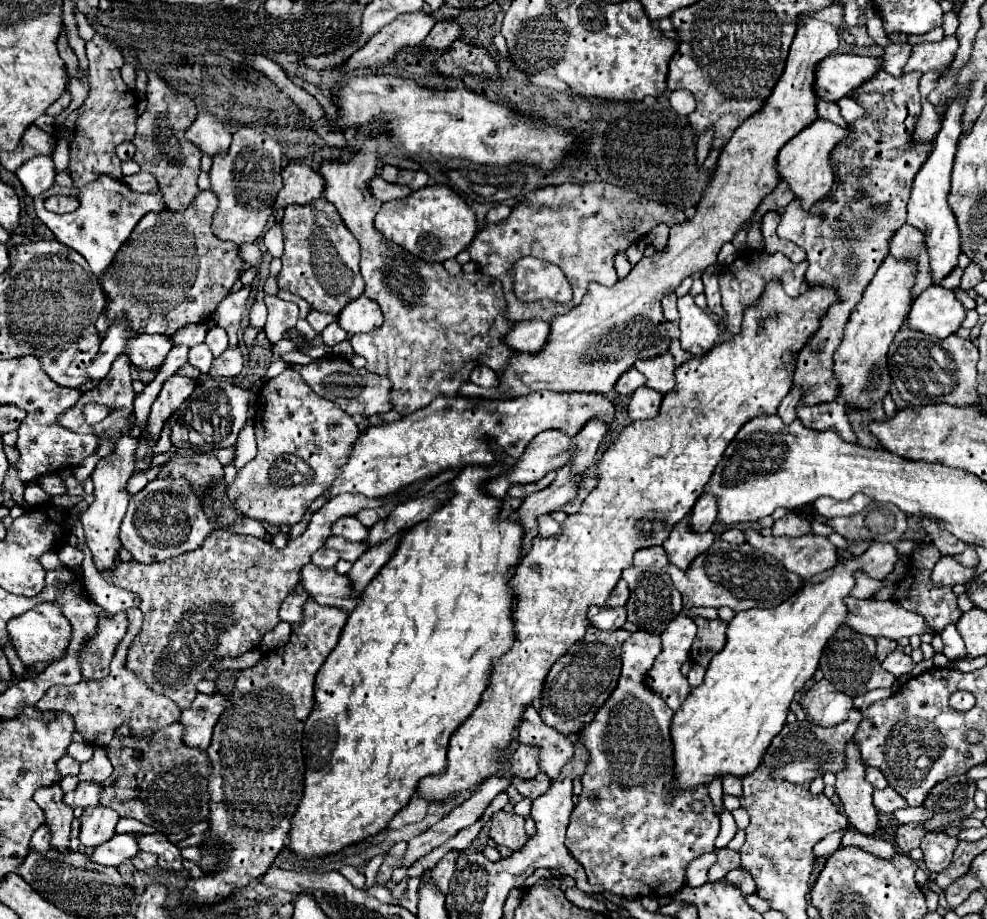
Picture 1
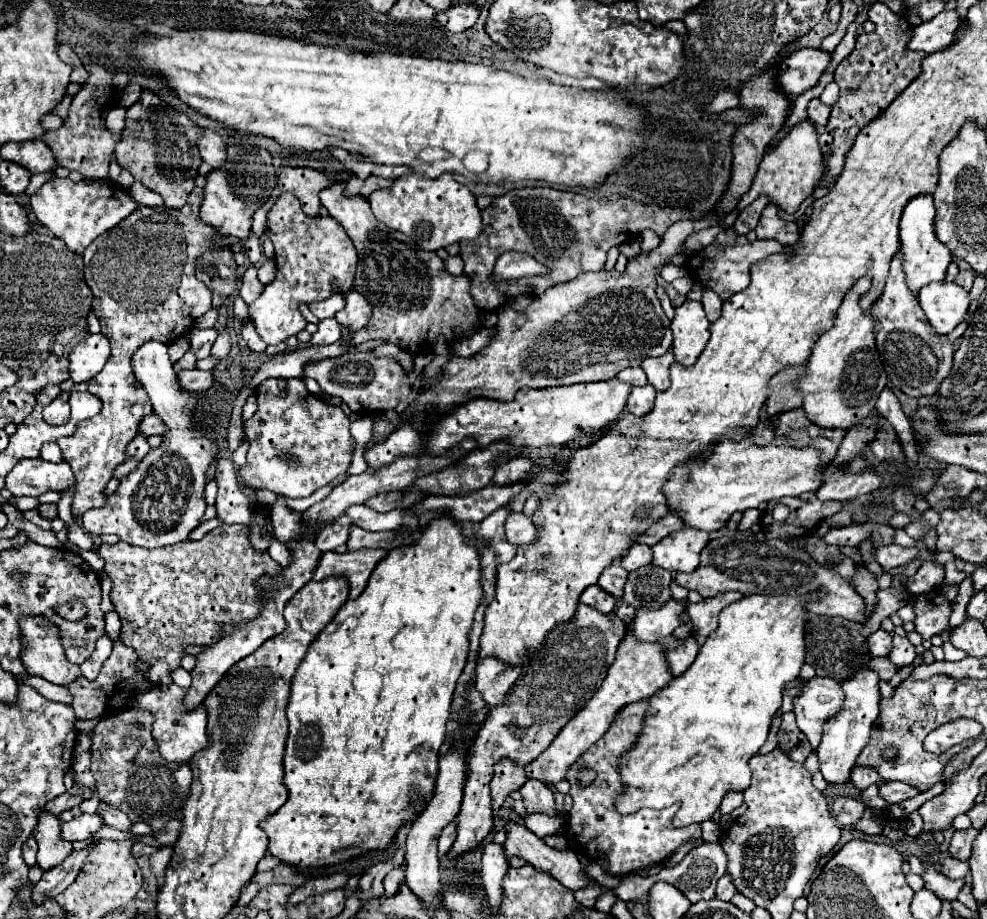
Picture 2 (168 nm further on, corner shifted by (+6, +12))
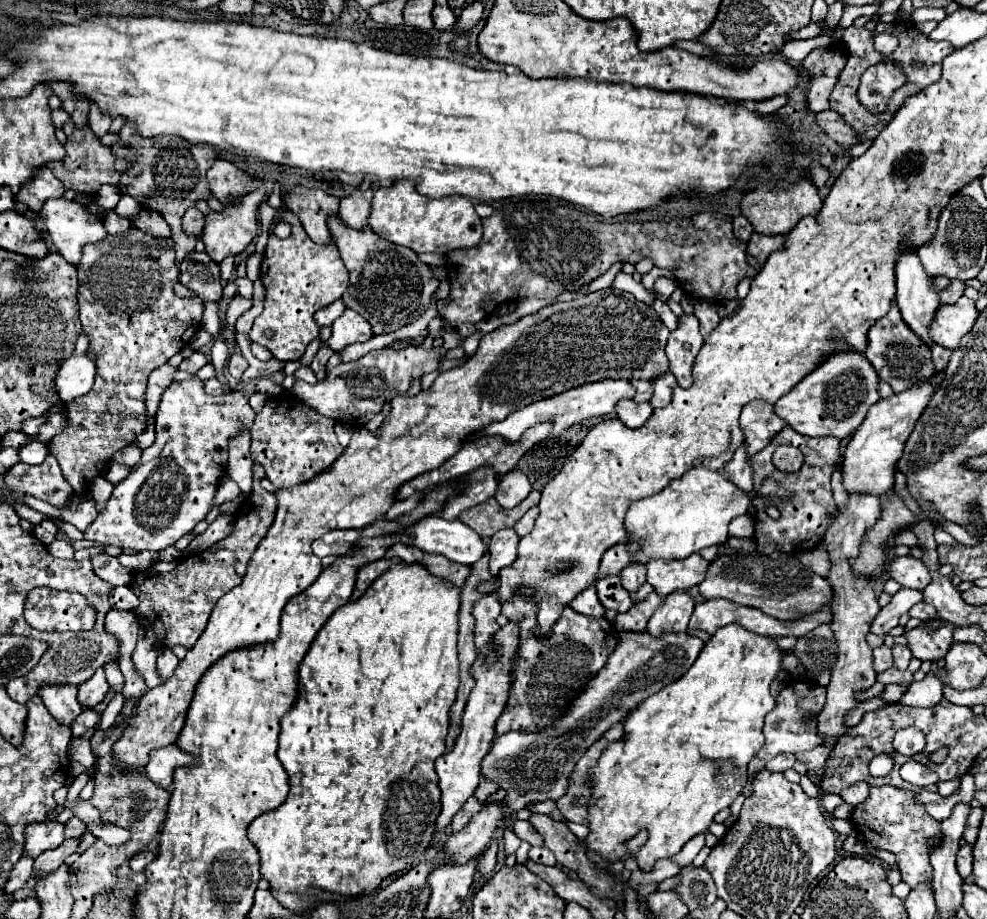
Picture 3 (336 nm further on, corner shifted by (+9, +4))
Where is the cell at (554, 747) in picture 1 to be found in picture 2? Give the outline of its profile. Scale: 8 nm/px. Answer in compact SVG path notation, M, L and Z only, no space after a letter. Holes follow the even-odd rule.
M484 658L476 668L476 688L480 688L480 694L490 704L490 708L504 704L510 684L514 684L520 674L520 668L504 668L506 666L494 658ZM502 684L506 684L506 688Z

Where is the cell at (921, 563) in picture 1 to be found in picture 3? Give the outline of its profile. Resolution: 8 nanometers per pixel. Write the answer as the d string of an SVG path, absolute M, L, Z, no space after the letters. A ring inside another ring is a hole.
M923 622L921 626L917 626L913 630L905 630L903 636L907 638L907 646L909 646L909 650L913 652L915 658L919 658L921 662L925 662L925 660L937 662L937 660L945 658L945 652L949 652L949 648L953 644L953 630L955 630L955 626L949 624L949 622L945 622L941 628L935 630L935 628L927 628L925 624L929 624L929 622Z

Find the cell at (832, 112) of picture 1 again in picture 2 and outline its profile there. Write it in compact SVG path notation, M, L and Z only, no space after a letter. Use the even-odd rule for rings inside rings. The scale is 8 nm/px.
M814 98L814 100L810 100L810 104L808 104L808 118L816 124L816 126L826 126L826 122L828 122L828 118L830 118L830 106L826 106L826 104L822 104L820 102L820 98Z

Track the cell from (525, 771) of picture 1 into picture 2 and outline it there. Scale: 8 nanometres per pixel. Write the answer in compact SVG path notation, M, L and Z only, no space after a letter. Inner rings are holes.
M502 758L500 762L496 762L494 766L494 776L490 782L490 790L492 790L492 808L494 814L496 810L504 804L504 798L512 792L518 790L524 782L528 780L524 768L520 764L516 764L510 758Z

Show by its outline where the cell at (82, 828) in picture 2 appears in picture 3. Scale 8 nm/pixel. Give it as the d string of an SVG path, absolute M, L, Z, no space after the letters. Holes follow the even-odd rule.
M71 838L71 840L65 840L59 848L43 852L41 856L37 856L35 862L33 862L33 874L31 874L31 878L37 880L37 876L45 876L45 874L57 870L65 862L65 858L77 850L77 844L79 844L79 840Z

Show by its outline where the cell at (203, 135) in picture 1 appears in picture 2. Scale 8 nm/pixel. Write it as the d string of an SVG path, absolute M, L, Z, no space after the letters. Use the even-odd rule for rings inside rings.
M204 130L204 134L198 138L198 150L202 160L206 160L212 168L220 168L226 160L226 144L212 130Z

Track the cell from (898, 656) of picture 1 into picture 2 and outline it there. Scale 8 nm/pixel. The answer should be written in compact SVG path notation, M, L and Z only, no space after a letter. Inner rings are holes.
M894 636L892 652L888 654L888 658L892 660L892 664L896 664L896 666L900 668L900 666L912 664L912 662L914 662L914 658L916 658L916 652L914 652L914 646L908 642L908 638Z

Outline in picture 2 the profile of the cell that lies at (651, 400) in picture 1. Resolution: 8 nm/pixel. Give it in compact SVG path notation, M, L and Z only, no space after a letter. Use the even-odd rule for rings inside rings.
M646 384L642 388L632 388L626 406L634 416L644 416L652 410L654 396L656 396L656 390L652 388L652 384Z

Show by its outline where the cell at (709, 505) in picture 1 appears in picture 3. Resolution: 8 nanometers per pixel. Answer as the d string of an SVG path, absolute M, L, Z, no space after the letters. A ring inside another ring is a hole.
M617 544L617 546L609 548L605 552L605 556L601 558L601 568L597 572L597 580L605 578L609 574L619 574L625 566L629 566L635 550L637 548L633 548L633 544Z

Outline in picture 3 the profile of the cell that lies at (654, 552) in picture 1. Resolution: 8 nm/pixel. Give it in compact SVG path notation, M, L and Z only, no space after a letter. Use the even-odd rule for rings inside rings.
M629 564L623 572L621 572L621 586L633 594L637 592L637 588L645 582L645 574L647 574L647 568L643 564Z

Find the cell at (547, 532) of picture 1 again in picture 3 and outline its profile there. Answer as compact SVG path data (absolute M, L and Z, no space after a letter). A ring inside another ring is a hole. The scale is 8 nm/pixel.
M503 528L499 530L491 542L489 542L489 552L491 552L491 560L489 560L489 570L493 572L493 576L499 576L499 570L513 564L517 558L517 544L519 544L519 536L515 534L513 528Z

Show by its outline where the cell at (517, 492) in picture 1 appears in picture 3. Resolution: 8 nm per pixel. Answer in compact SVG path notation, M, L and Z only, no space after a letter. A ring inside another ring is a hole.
M511 470L507 474L501 476L495 500L503 506L503 508L515 508L517 504L521 504L529 492L531 492L531 484L527 480L527 476L519 470Z

